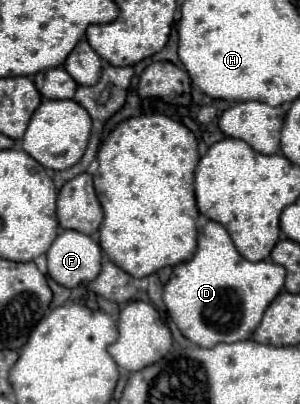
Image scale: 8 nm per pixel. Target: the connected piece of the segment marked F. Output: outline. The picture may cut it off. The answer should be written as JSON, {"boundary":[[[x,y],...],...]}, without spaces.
{"boundary":[[[65,230],[55,238],[47,252],[49,276],[65,288],[91,282],[101,272],[101,256],[99,244],[89,236]]]}

